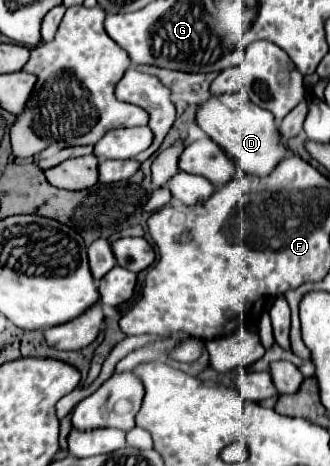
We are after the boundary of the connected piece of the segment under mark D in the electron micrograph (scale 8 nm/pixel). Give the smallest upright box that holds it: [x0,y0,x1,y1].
[197,92,287,176]

